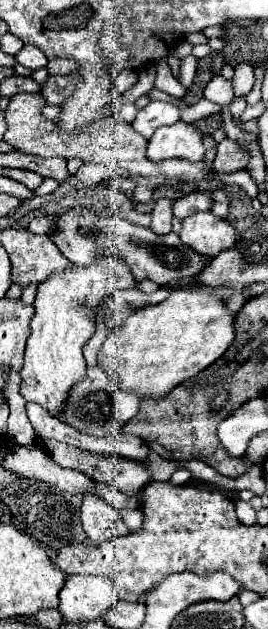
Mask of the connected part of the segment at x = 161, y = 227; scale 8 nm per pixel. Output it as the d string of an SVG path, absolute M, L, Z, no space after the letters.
M159 199L155 203L155 209L151 211L151 231L159 233L159 235L165 235L165 233L171 233L171 219L173 219L173 213L171 213L171 199Z

